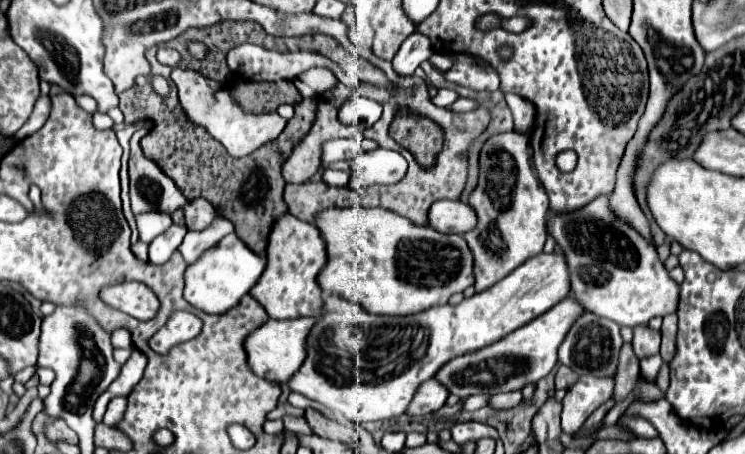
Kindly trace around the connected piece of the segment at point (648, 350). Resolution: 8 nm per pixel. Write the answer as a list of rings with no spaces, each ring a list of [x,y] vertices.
[[[649,327],[633,329],[633,351],[639,359],[657,355],[659,345],[661,345],[661,333],[659,331],[651,331]]]

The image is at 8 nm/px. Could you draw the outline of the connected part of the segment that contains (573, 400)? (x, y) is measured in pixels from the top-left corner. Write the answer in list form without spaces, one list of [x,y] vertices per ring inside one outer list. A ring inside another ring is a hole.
[[[581,375],[573,389],[567,391],[563,397],[563,413],[561,413],[561,427],[565,433],[573,435],[579,431],[583,421],[605,401],[609,401],[613,393],[613,379],[611,377],[595,377],[595,375]]]

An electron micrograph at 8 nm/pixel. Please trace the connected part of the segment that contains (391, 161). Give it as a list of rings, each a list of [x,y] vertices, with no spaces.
[[[377,147],[375,151],[363,151],[363,153],[359,153],[351,161],[351,187],[353,189],[361,189],[361,187],[367,187],[367,185],[375,185],[375,183],[391,185],[391,183],[403,179],[405,173],[407,173],[407,161],[405,161],[405,157],[401,153]]]

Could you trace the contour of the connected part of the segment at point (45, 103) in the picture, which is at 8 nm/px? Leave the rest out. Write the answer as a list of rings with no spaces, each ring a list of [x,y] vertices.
[[[40,95],[39,99],[35,103],[35,109],[33,109],[33,113],[25,125],[23,125],[23,127],[21,127],[21,129],[19,129],[19,131],[16,133],[18,140],[22,140],[38,131],[44,125],[50,111],[50,96]]]

